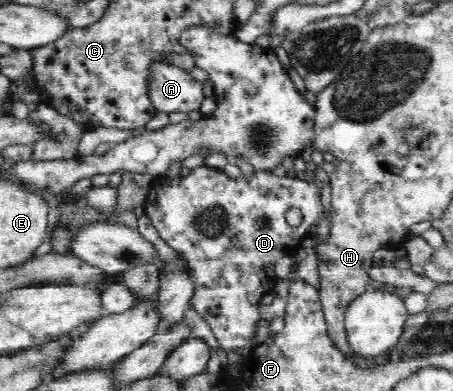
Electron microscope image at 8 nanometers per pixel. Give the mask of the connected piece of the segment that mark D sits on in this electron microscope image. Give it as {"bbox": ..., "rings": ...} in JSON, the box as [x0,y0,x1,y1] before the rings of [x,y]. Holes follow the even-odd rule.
{"bbox":[146,165,323,350],"rings":[[[205,165],[191,170],[186,177],[157,176],[146,189],[146,216],[151,219],[159,236],[185,259],[188,275],[194,286],[192,307],[210,325],[222,350],[242,350],[250,341],[262,335],[262,331],[256,327],[261,323],[261,299],[274,290],[278,279],[275,274],[278,260],[295,255],[301,241],[310,237],[310,226],[317,224],[318,219],[323,216],[320,190],[316,182],[306,182],[292,174],[278,177],[272,170],[256,168],[250,177],[240,175],[237,179],[230,179],[223,171],[210,169]],[[290,208],[298,208],[302,212],[298,226],[290,226],[286,222],[285,213]]]}

